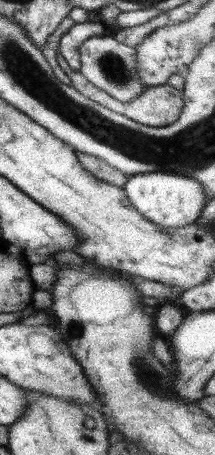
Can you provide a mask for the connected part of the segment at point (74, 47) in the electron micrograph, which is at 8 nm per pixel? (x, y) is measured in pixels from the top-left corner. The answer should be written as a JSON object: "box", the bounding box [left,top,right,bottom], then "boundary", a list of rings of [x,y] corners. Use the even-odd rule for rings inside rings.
{"box":[59,20,112,70],"boundary":[[[88,20],[83,23],[75,23],[59,39],[59,54],[63,56],[71,70],[80,69],[80,46],[92,36],[103,36],[112,31],[103,26],[101,22],[94,23]]]}

